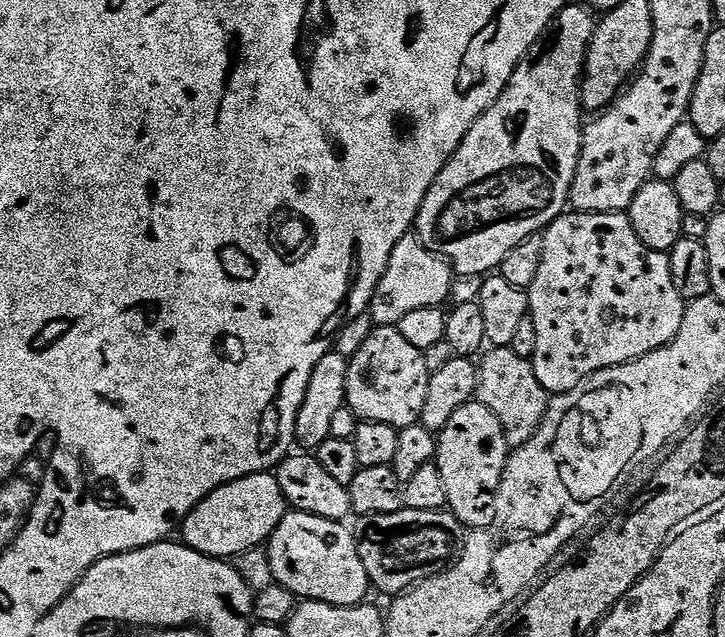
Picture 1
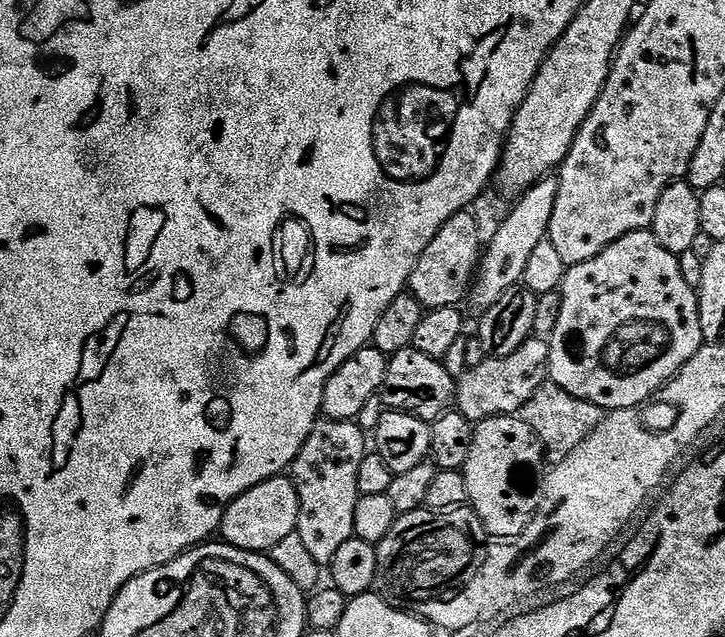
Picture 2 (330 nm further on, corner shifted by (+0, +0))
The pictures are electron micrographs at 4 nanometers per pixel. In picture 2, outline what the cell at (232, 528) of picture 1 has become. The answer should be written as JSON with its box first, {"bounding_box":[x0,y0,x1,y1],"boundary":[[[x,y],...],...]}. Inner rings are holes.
{"bounding_box":[218,474,299,554],"boundary":[[[281,474],[246,490],[246,494],[227,505],[218,532],[223,543],[238,550],[268,554],[296,530],[299,509],[296,487],[287,475]]]}

